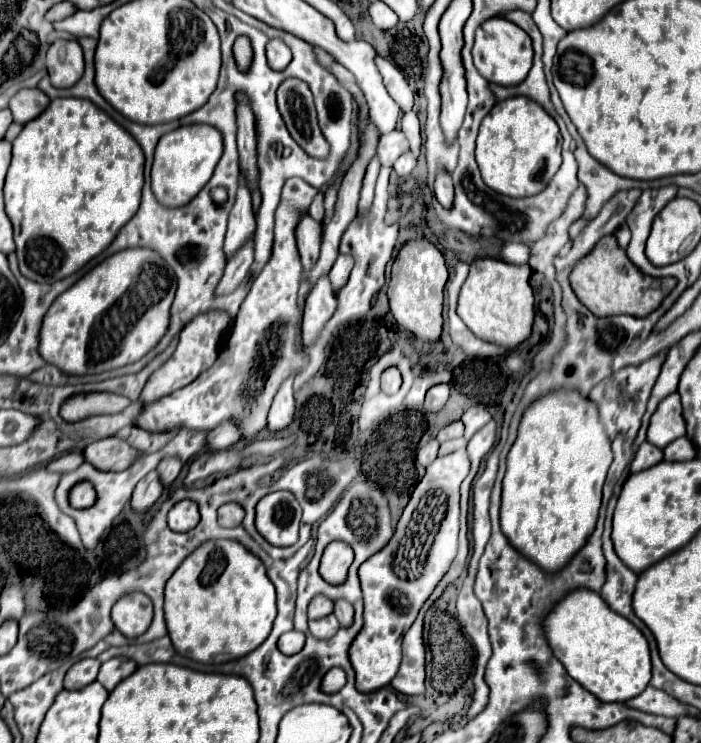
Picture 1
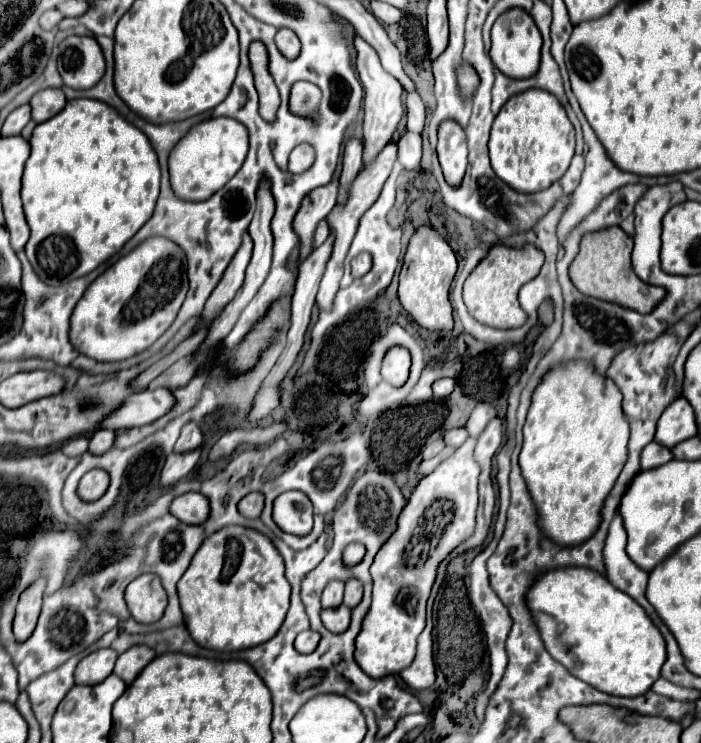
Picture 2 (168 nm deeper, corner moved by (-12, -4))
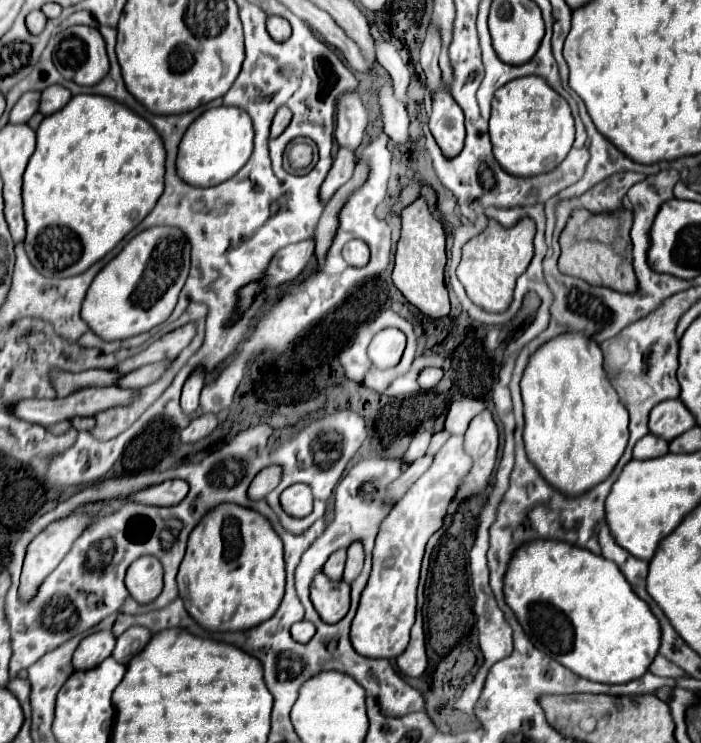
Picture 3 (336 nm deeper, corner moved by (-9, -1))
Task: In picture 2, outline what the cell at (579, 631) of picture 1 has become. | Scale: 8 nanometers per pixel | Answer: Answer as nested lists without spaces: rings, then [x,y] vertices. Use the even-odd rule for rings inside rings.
[[[560,568],[538,576],[528,592],[528,608],[534,614],[546,650],[568,668],[570,674],[588,682],[600,692],[636,698],[652,688],[660,678],[660,668],[666,662],[666,644],[660,630],[652,624],[644,608],[640,608],[630,596],[616,590],[602,574],[590,568]]]

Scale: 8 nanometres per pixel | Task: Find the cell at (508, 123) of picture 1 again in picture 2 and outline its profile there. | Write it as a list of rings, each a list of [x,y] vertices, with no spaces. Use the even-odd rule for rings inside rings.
[[[544,90],[512,96],[496,116],[490,132],[490,162],[496,176],[512,190],[532,194],[560,180],[574,156],[574,126],[564,108]]]

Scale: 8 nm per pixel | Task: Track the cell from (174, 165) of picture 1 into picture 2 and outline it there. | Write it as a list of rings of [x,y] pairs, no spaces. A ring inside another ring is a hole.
[[[208,118],[188,130],[168,158],[170,186],[180,200],[200,202],[218,192],[242,166],[248,152],[248,132],[234,118]]]

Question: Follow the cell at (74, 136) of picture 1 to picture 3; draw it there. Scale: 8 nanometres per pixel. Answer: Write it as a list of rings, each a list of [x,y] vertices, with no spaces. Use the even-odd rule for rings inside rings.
[[[73,95],[57,113],[45,117],[37,129],[37,149],[23,175],[25,251],[33,267],[45,277],[73,277],[105,257],[143,217],[163,193],[165,147],[161,135],[127,105],[101,95]]]

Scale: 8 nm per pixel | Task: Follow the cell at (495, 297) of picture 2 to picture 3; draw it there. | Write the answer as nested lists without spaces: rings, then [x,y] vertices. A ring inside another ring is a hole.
[[[523,217],[513,227],[501,227],[501,223],[489,219],[487,227],[463,245],[457,277],[475,305],[491,313],[501,313],[509,307],[509,301],[513,299],[515,281],[531,263],[533,237],[535,237],[535,221],[529,217]]]

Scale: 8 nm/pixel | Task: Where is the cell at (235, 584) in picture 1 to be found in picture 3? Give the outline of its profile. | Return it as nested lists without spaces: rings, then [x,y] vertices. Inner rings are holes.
[[[221,503],[191,531],[177,583],[187,611],[201,627],[209,631],[251,629],[269,619],[283,599],[283,541],[261,513]]]

